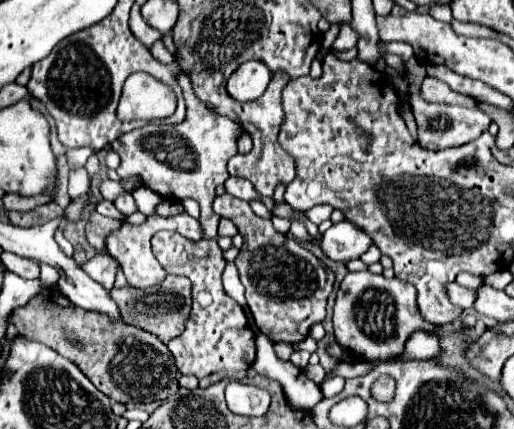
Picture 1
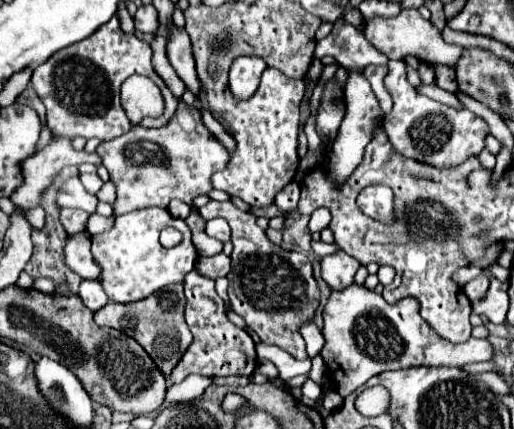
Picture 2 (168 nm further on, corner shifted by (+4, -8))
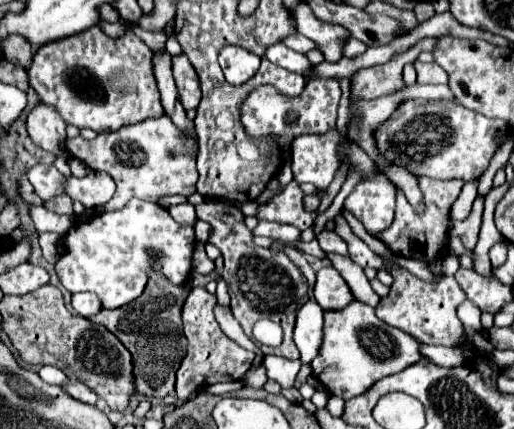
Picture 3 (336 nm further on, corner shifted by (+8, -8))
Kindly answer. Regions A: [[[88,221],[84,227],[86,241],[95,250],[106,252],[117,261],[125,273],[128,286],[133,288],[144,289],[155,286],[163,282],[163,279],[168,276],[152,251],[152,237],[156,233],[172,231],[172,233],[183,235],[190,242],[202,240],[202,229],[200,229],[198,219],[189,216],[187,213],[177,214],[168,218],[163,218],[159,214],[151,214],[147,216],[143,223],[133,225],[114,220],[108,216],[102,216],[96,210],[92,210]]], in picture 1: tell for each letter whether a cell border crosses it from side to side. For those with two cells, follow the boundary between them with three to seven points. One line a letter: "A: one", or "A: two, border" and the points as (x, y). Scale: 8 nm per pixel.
A: two, border (121, 221), (118, 228), (113, 229), (105, 237), (105, 251)

